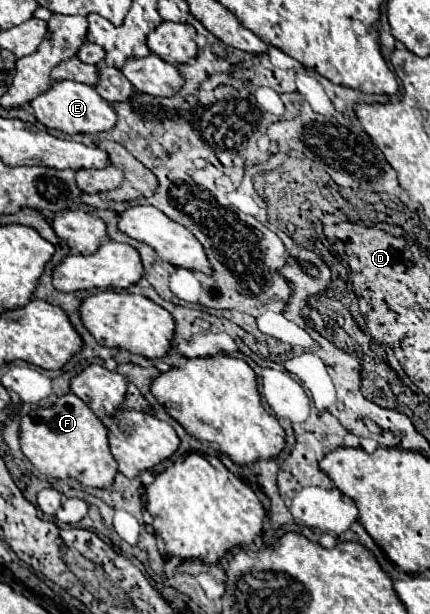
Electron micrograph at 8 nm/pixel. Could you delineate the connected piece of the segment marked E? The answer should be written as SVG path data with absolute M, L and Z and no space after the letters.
M63 80L63 82L53 82L51 90L43 92L41 96L37 96L31 104L35 118L53 130L65 132L69 136L85 132L85 134L97 134L97 132L107 132L117 124L117 116L115 110L111 108L111 104L107 100L103 100L95 88L87 86L87 84L79 84L73 80Z

